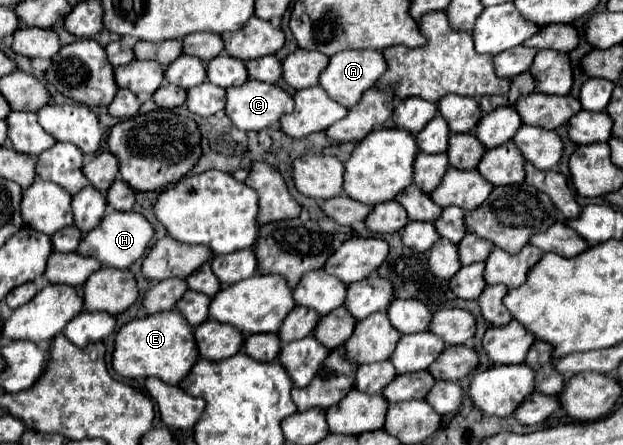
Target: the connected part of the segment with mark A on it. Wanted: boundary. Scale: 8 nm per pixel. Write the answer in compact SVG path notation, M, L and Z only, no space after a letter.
M363 49L363 51L341 51L337 55L331 57L327 69L321 73L319 85L323 85L323 89L329 93L331 99L335 99L337 103L341 103L343 107L353 107L355 103L359 103L361 95L375 87L377 79L387 71L387 63L383 57L383 51L375 51L375 49Z

